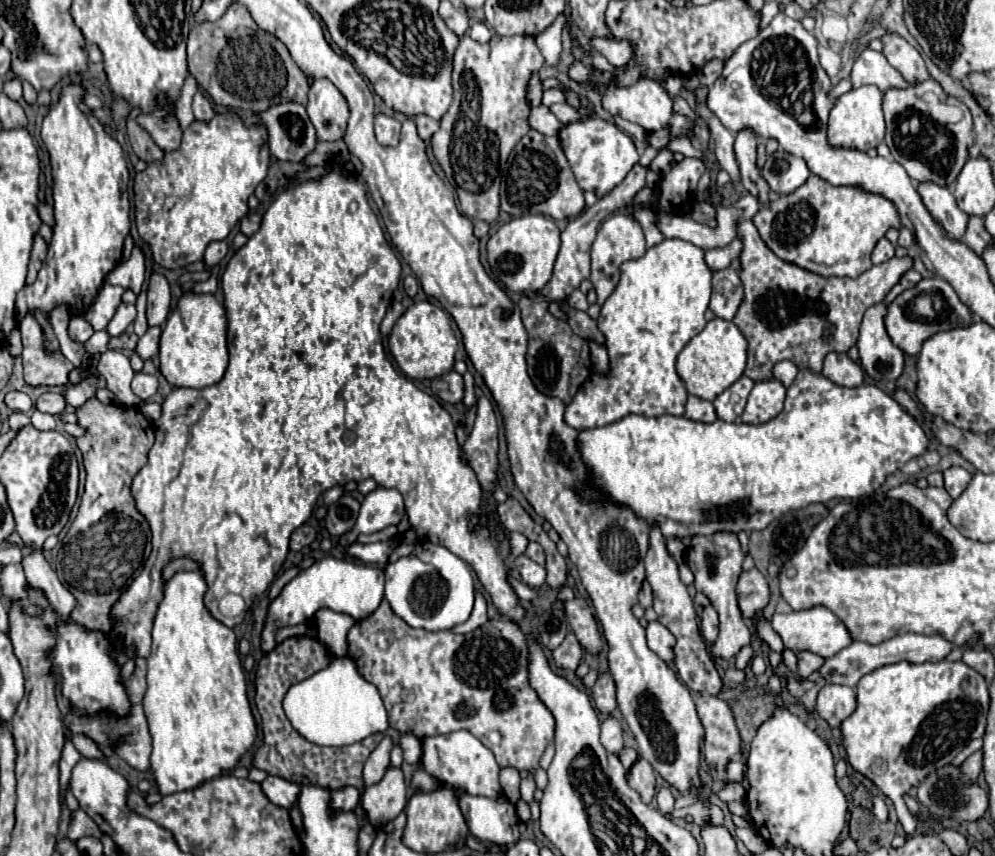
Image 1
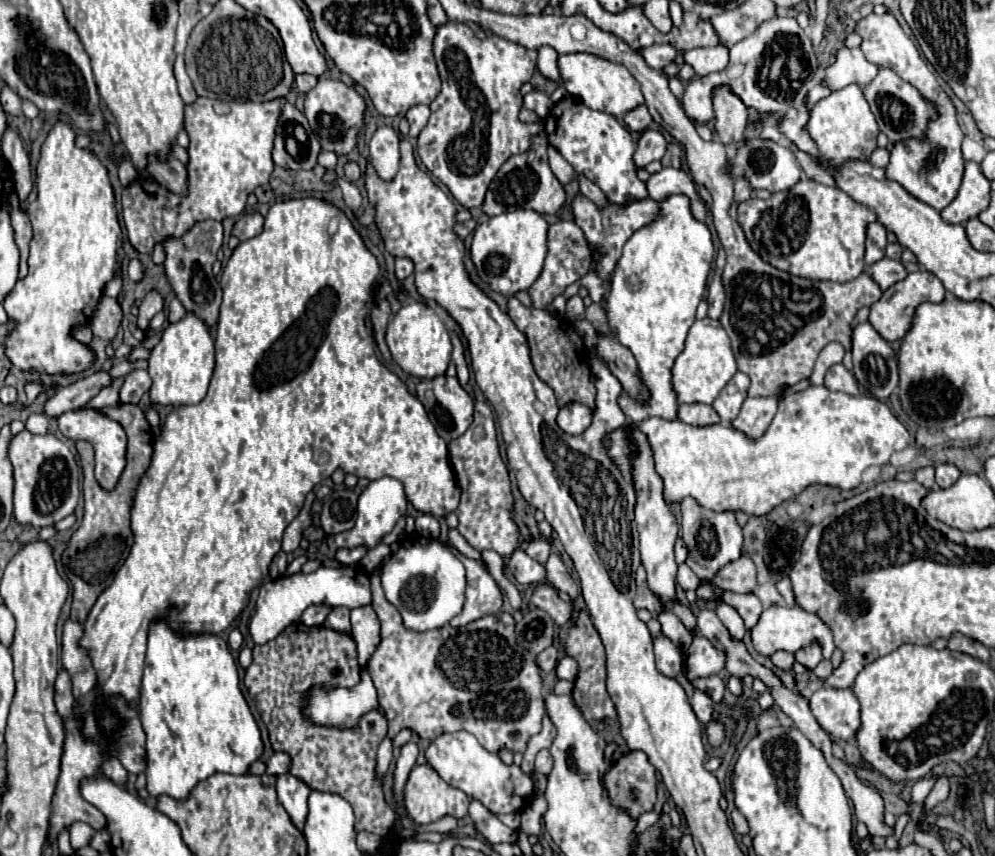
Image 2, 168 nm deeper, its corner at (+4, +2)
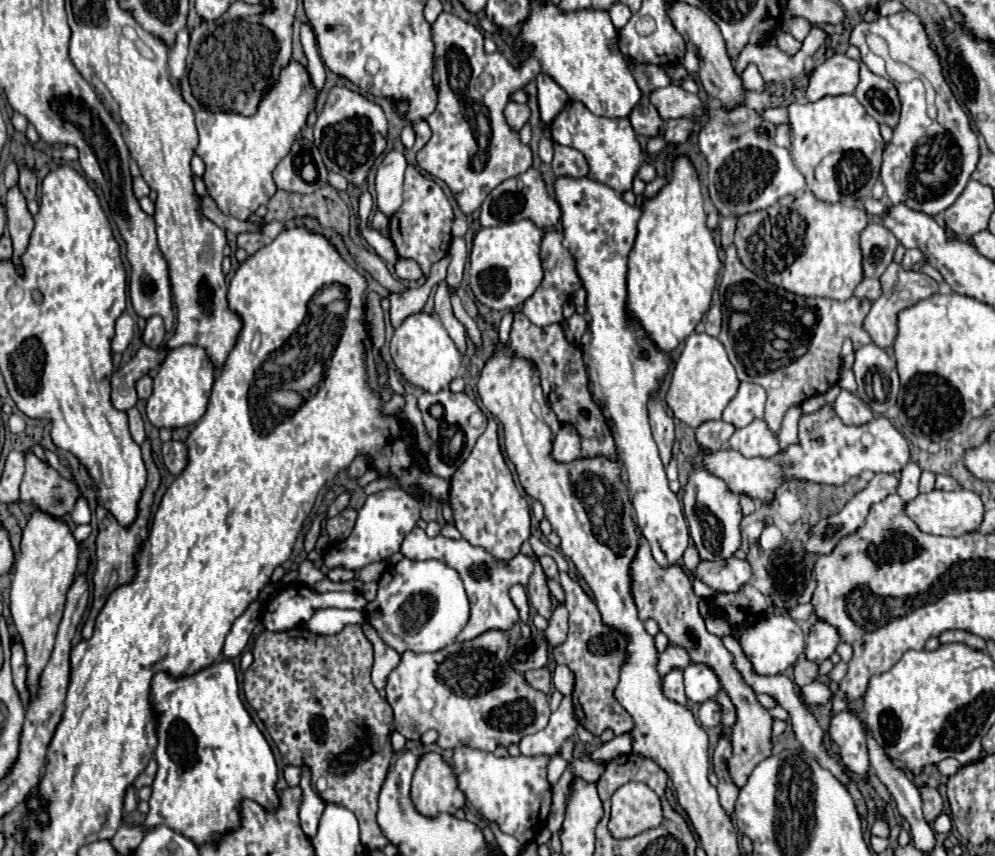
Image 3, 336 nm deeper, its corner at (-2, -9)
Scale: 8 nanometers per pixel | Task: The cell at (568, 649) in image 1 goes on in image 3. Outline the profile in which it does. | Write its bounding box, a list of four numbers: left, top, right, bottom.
[524,666,552,694]

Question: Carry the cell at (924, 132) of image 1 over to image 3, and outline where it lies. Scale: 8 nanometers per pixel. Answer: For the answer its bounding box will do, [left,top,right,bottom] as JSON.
[854,64,900,128]

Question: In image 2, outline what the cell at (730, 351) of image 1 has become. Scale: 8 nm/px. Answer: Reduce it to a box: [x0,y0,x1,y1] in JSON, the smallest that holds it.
[672,317,738,405]

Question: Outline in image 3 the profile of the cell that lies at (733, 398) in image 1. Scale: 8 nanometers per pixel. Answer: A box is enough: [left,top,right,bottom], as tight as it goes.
[722,382,766,428]

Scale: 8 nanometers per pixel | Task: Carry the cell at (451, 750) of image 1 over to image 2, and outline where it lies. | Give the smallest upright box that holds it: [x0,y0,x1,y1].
[426,731,534,815]

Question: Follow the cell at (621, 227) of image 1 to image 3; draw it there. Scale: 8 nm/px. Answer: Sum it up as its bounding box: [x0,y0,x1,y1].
[552,144,588,178]

